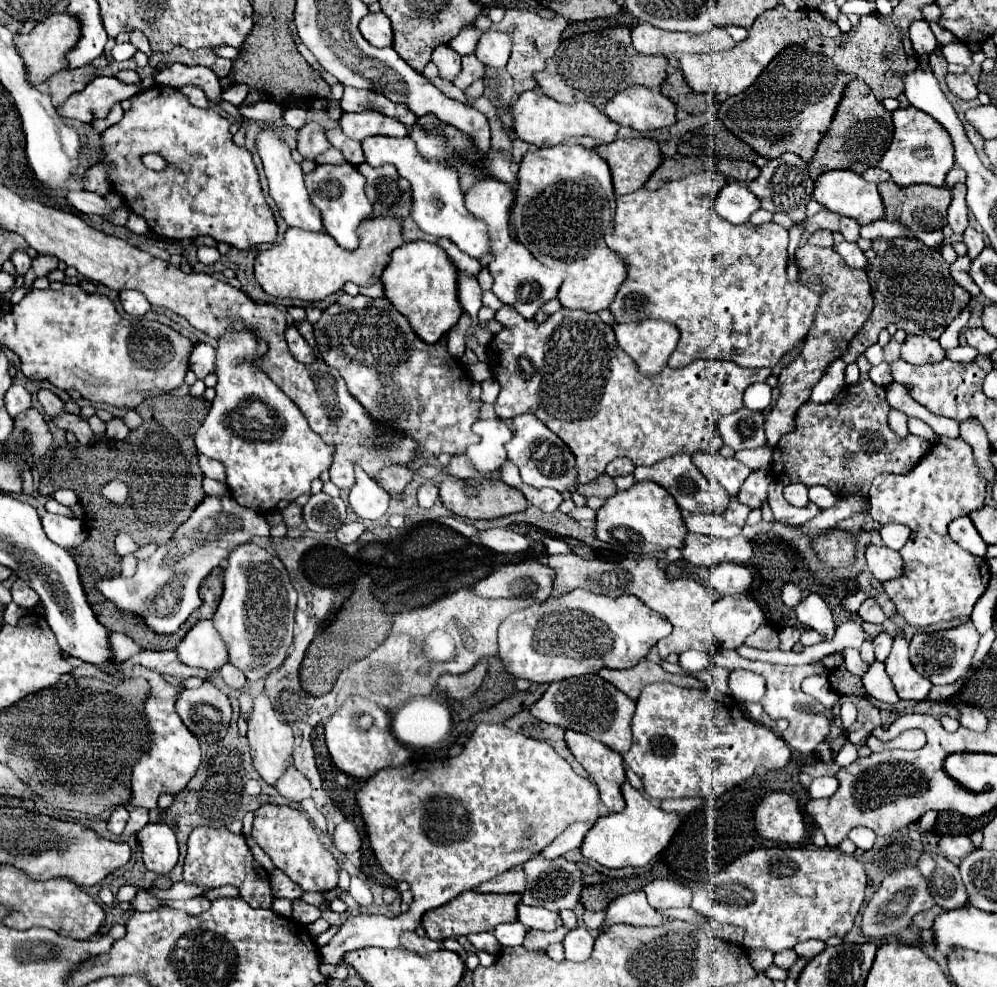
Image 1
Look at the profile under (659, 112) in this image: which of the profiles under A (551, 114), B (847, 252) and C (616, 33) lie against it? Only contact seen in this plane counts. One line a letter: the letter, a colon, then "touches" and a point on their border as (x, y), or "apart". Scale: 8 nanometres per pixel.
A: touches (610, 117)
B: apart
C: touches (626, 88)

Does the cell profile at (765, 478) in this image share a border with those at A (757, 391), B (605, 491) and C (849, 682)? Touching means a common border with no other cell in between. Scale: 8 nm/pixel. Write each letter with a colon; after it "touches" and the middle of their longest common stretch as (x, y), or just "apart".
A: apart
B: apart
C: apart

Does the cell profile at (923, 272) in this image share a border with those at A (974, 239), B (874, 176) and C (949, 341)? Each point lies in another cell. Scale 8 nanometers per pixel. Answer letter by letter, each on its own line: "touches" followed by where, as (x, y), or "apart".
A: apart
B: apart
C: touches (951, 321)

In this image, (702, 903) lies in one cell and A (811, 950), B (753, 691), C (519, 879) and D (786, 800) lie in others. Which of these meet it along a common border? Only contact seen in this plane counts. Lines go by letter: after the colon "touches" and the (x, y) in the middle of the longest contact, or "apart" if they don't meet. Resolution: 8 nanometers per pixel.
A: touches (808, 940)
B: apart
C: apart
D: touches (792, 844)

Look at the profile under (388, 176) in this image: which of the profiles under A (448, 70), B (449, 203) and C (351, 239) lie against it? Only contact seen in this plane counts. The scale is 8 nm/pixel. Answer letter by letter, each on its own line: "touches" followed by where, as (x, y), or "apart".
A: apart
B: touches (399, 176)
C: touches (364, 186)

